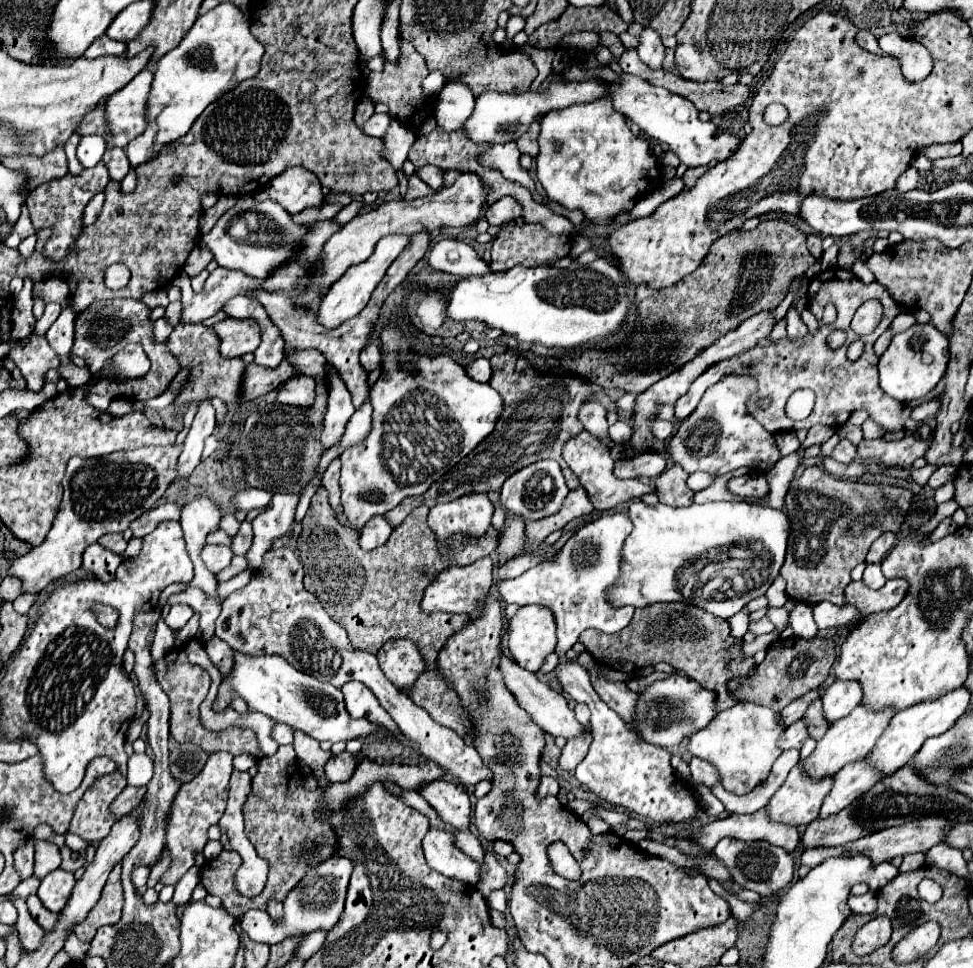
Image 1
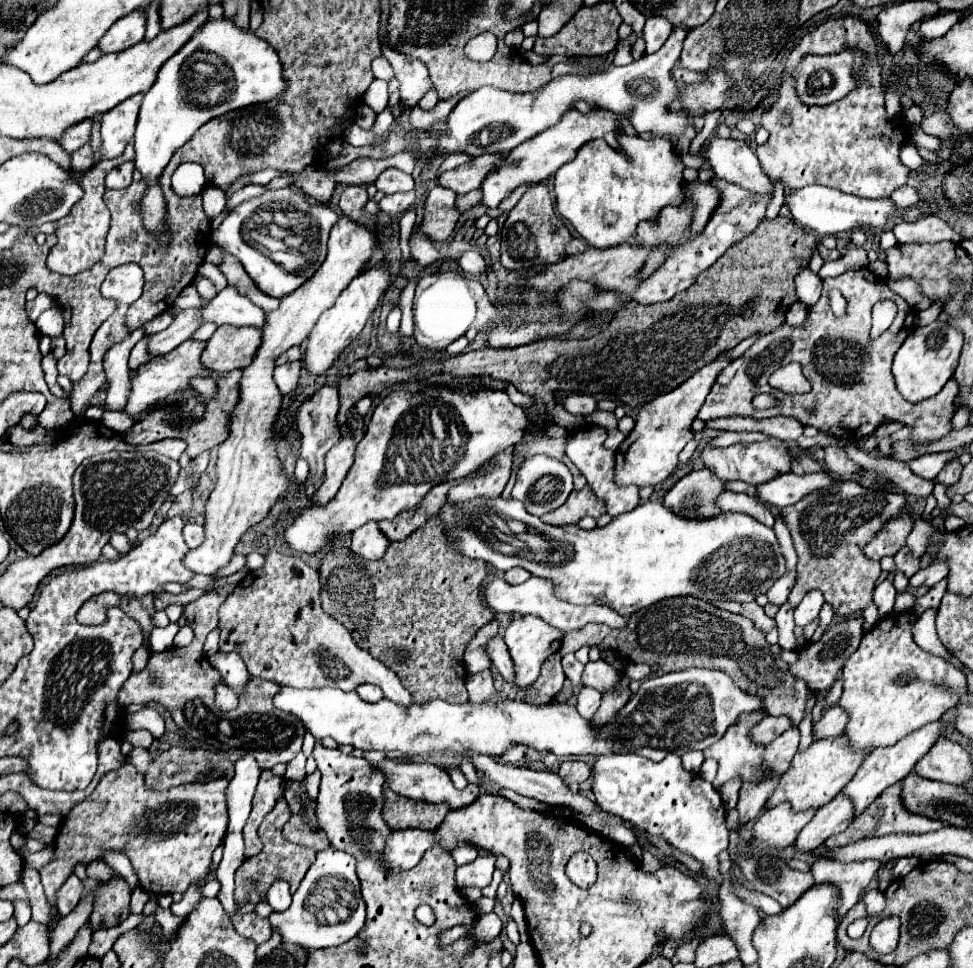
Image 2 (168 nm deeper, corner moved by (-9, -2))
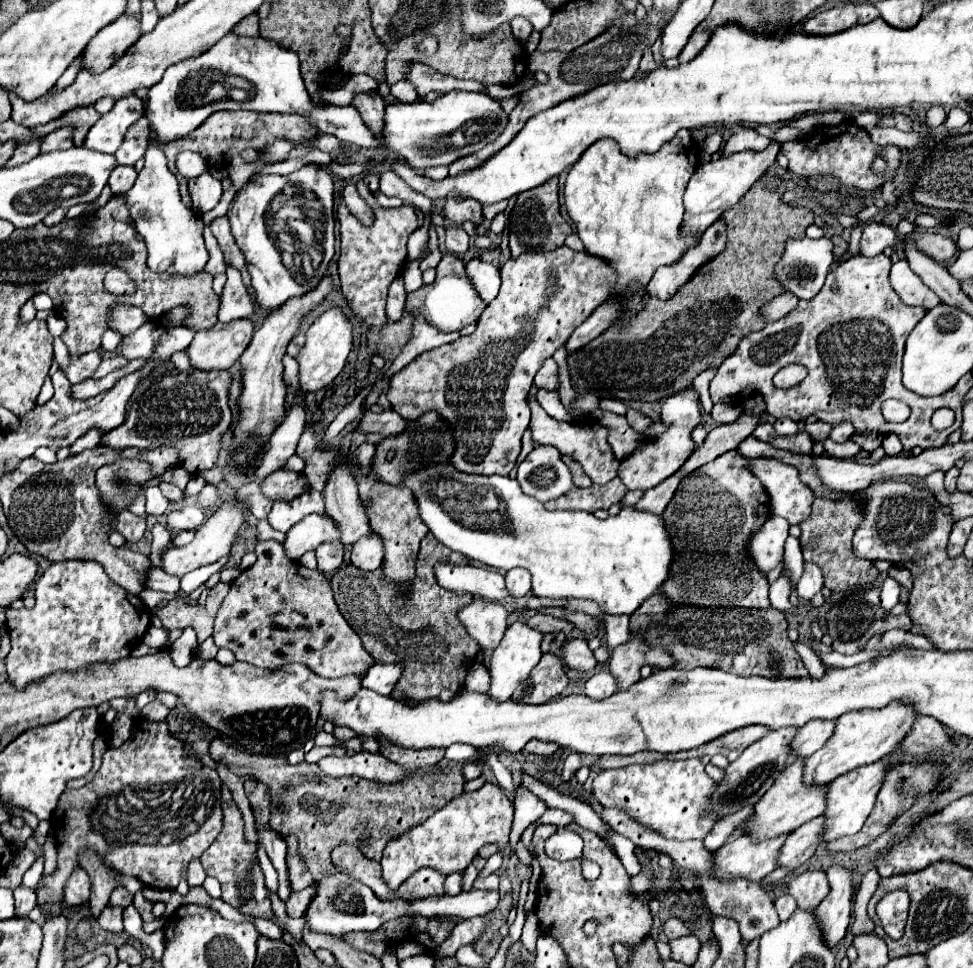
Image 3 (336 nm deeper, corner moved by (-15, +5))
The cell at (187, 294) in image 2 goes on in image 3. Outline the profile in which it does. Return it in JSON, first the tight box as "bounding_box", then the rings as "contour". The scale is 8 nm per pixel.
{"bounding_box":[203,225,226,276],"contour":[[[206,225],[203,232],[206,248],[209,252],[209,261],[204,267],[204,271],[211,273],[212,276],[216,274],[225,273],[226,263],[224,255],[216,240],[213,236],[209,225]]]}

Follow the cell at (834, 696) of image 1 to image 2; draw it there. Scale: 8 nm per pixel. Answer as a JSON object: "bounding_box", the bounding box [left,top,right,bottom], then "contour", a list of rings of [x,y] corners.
{"bounding_box":[814,703,848,739],"contour":[[[836,703],[836,705],[832,705],[830,709],[824,711],[822,719],[820,719],[818,725],[814,727],[814,735],[816,735],[816,739],[840,735],[840,733],[844,731],[846,723],[848,723],[848,713]]]}

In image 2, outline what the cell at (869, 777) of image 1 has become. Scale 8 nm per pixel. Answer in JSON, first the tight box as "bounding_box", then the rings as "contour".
{"bounding_box":[794,791,854,853],"contour":[[[842,791],[824,807],[818,809],[818,813],[814,815],[814,819],[800,831],[794,847],[800,853],[808,853],[816,847],[820,847],[828,837],[838,835],[840,831],[844,831],[850,821],[854,819],[854,803],[852,799],[848,799],[848,795],[844,795]]]}

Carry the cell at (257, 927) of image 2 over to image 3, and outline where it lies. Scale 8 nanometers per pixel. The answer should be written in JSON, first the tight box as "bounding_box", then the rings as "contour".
{"bounding_box":[202,784,274,920],"contour":[[[222,784],[222,812],[224,812],[224,826],[220,836],[214,840],[214,844],[202,854],[202,866],[206,870],[206,876],[214,876],[222,886],[222,900],[230,904],[232,908],[238,908],[244,914],[252,914],[256,918],[270,920],[274,916],[270,908],[270,894],[264,884],[264,874],[258,866],[256,846],[246,842],[244,838],[244,820],[242,814],[232,798],[232,792],[226,784]]]}

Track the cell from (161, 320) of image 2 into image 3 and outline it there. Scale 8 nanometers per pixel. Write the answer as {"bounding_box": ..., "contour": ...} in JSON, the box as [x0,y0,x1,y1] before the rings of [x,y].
{"bounding_box":[108,302,146,336],"contour":[[[120,302],[114,304],[110,308],[110,314],[108,314],[108,328],[122,334],[122,336],[132,334],[144,322],[146,322],[146,316],[144,316],[144,312],[140,308],[120,304]]]}

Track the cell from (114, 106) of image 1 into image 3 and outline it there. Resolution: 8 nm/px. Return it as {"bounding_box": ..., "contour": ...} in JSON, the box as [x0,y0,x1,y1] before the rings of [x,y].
{"bounding_box":[84,96,144,154],"contour":[[[126,96],[116,102],[116,106],[104,114],[88,132],[84,146],[96,152],[106,152],[114,154],[122,140],[126,130],[140,118],[144,116],[144,106],[142,100],[136,96]]]}

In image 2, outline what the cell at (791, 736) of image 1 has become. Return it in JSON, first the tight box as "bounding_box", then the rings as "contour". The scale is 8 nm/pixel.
{"bounding_box":[764,727,800,773],"contour":[[[790,727],[784,731],[778,739],[774,739],[770,745],[766,745],[764,753],[764,767],[772,773],[786,773],[790,767],[790,759],[794,757],[800,741],[800,731],[798,727]]]}

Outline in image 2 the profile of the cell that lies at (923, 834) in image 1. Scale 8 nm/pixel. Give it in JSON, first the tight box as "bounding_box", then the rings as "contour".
{"bounding_box":[812,859,884,917],"contour":[[[818,859],[812,865],[812,875],[816,883],[836,883],[842,891],[842,907],[838,915],[842,917],[850,907],[854,907],[860,899],[860,893],[868,887],[876,871],[884,863],[878,859],[864,859],[854,863],[840,863],[832,859]]]}

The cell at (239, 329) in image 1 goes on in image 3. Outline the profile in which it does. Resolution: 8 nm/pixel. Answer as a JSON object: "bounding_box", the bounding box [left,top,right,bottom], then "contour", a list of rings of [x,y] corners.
{"bounding_box":[188,320,254,370],"contour":[[[234,320],[230,324],[218,322],[214,328],[196,332],[192,344],[188,346],[188,358],[190,366],[196,370],[230,370],[236,360],[242,356],[242,352],[248,348],[254,334],[254,326],[250,320]]]}

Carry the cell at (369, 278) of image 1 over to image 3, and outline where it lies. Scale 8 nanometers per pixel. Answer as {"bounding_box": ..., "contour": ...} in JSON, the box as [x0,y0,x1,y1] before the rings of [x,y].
{"bounding_box":[296,308,352,392],"contour":[[[340,308],[326,310],[306,332],[306,342],[296,356],[298,362],[298,380],[302,392],[318,392],[324,386],[332,384],[334,378],[342,372],[346,356],[352,348],[352,324],[346,320]]]}

